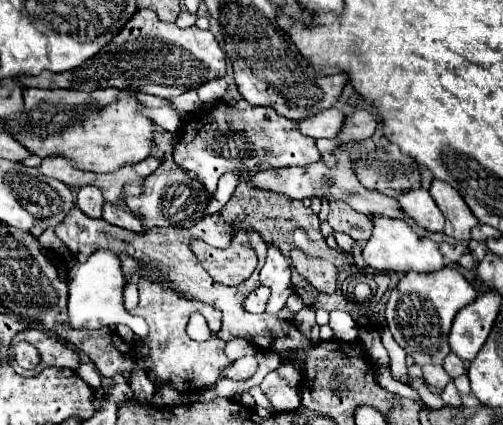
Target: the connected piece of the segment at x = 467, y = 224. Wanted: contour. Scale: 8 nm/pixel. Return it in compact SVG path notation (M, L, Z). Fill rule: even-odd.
M433 180L431 188L429 188L429 194L433 196L433 200L437 202L439 210L443 212L443 216L447 220L443 232L451 238L467 242L471 228L479 222L477 222L477 218L473 218L469 206L465 206L459 192L453 186L449 186L447 182Z

